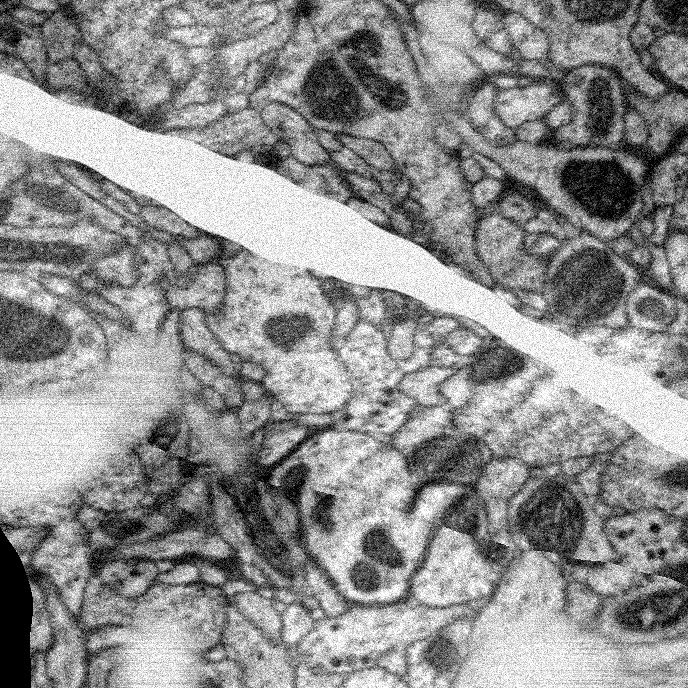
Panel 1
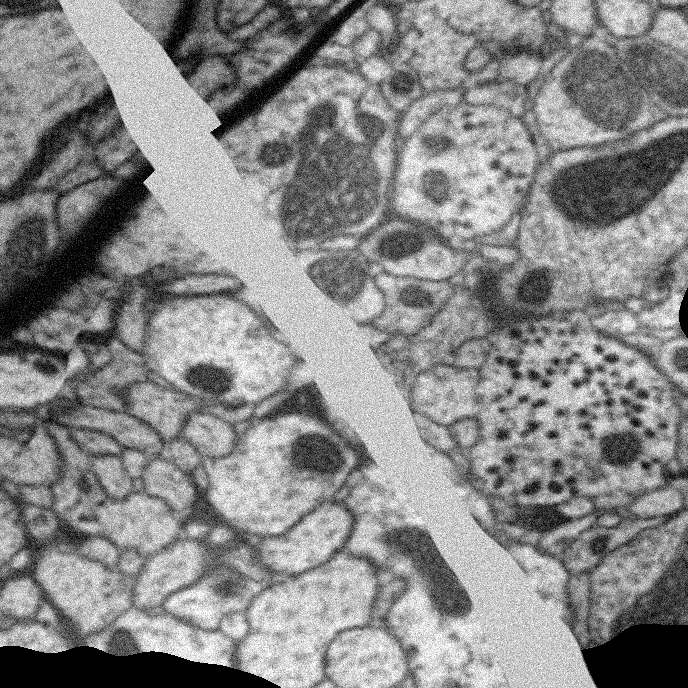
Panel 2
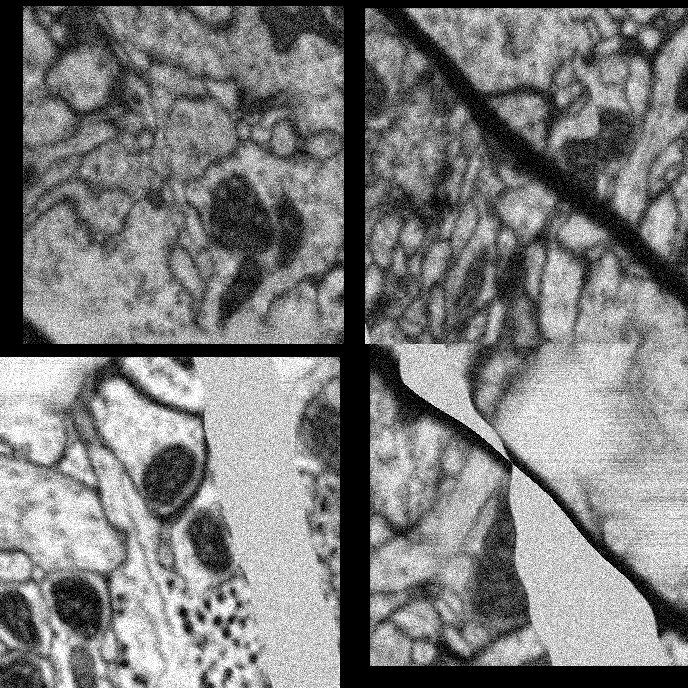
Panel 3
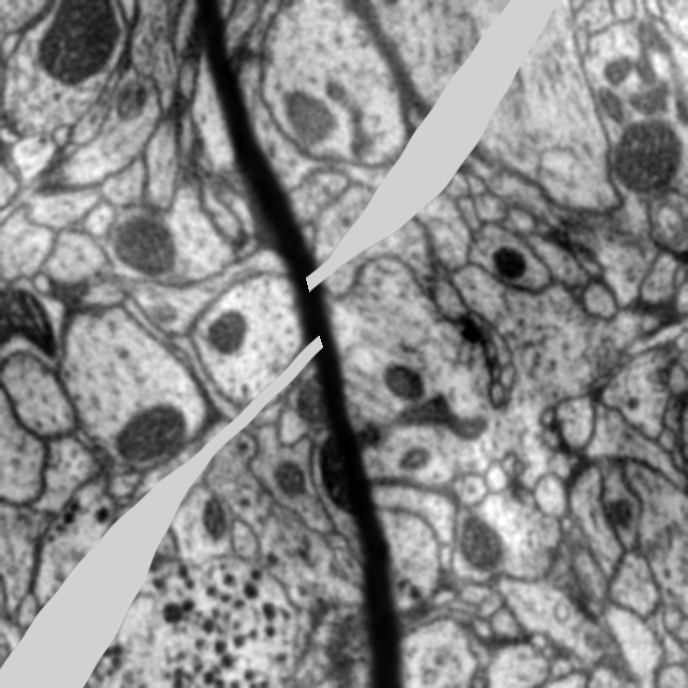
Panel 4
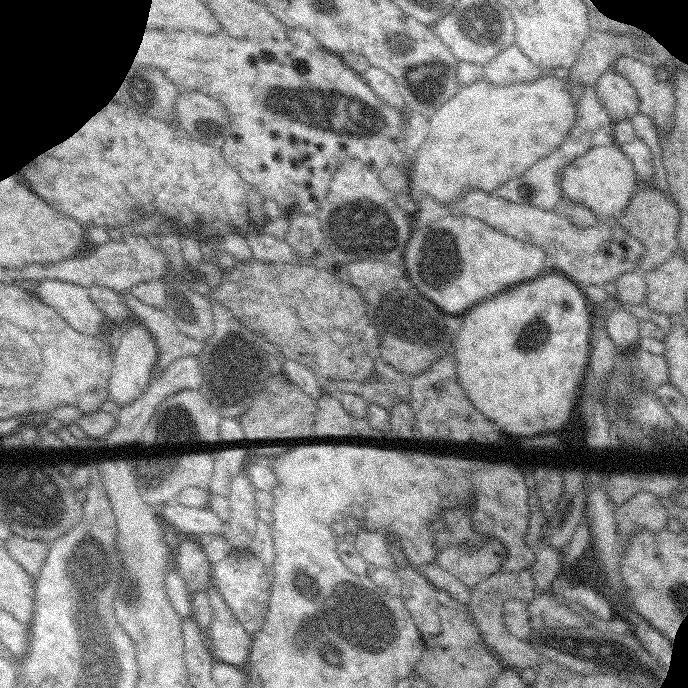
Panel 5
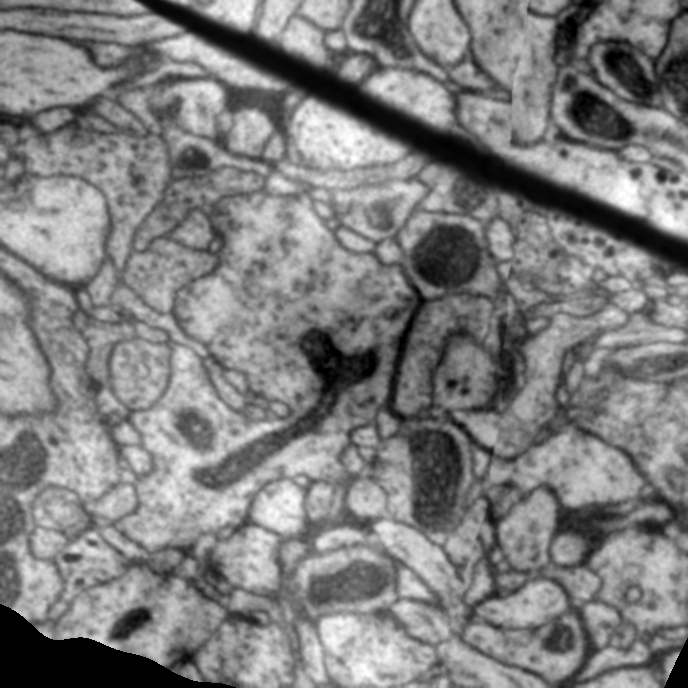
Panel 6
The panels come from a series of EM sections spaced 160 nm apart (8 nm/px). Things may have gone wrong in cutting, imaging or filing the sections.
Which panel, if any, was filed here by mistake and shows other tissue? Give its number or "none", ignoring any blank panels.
none

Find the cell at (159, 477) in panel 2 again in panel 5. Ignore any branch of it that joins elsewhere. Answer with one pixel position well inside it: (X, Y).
(668, 288)

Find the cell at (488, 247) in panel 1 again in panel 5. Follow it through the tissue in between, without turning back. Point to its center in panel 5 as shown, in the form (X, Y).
(279, 428)

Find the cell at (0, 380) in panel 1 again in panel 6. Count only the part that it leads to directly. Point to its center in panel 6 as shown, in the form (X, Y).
(132, 172)

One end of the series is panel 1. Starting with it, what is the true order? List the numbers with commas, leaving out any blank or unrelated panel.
1, 5, 3, 6, 4, 2

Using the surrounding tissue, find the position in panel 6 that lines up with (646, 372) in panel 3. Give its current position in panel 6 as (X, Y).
(50, 118)

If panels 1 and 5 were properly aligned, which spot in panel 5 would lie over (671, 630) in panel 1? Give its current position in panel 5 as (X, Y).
(326, 87)

